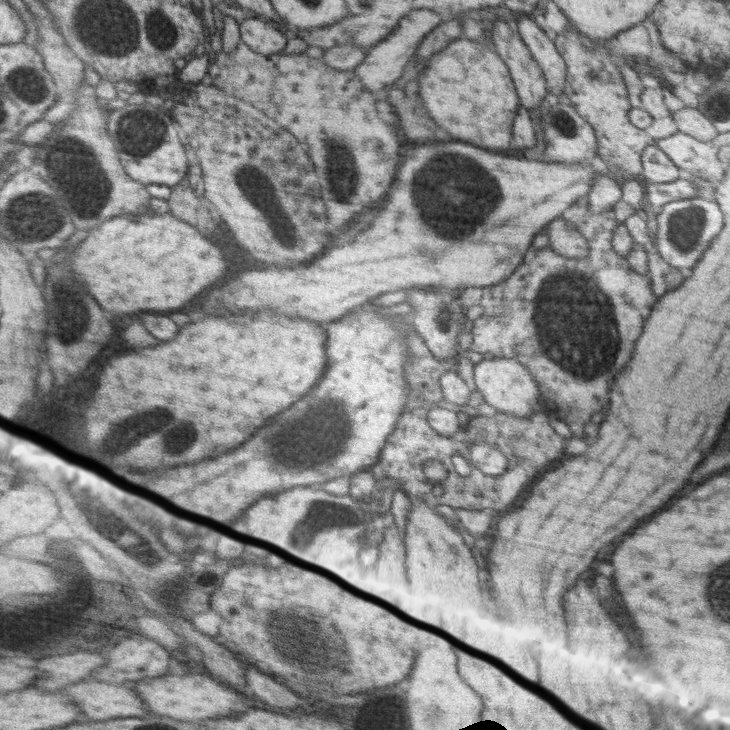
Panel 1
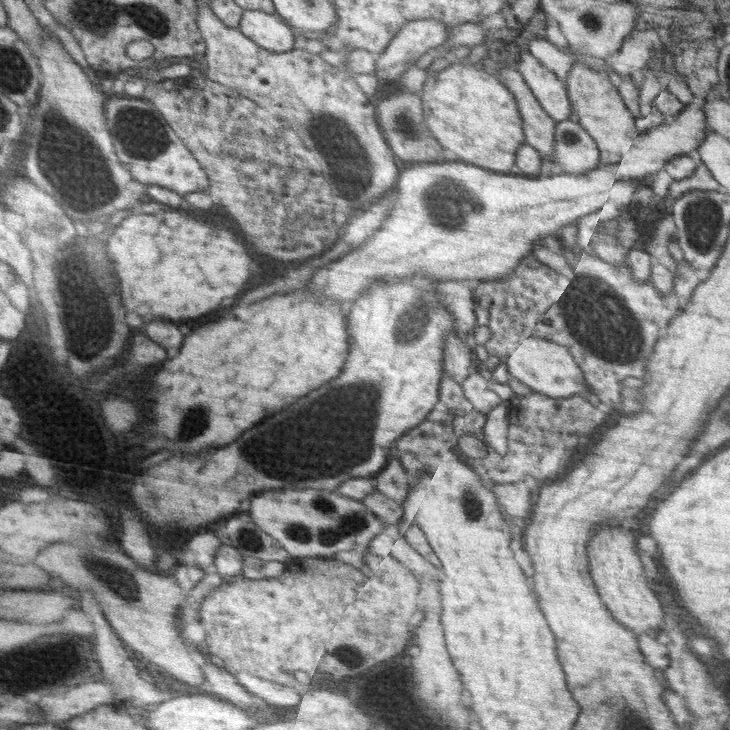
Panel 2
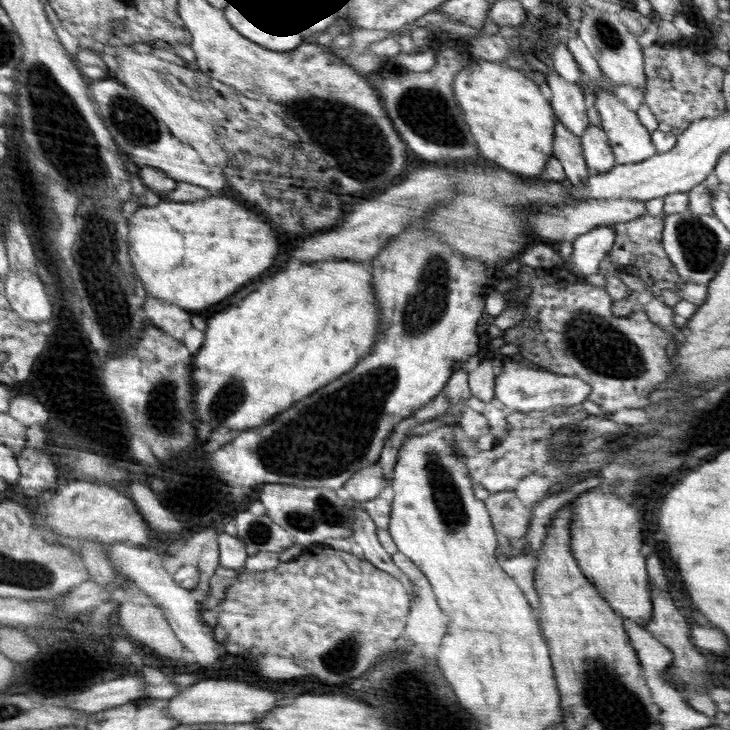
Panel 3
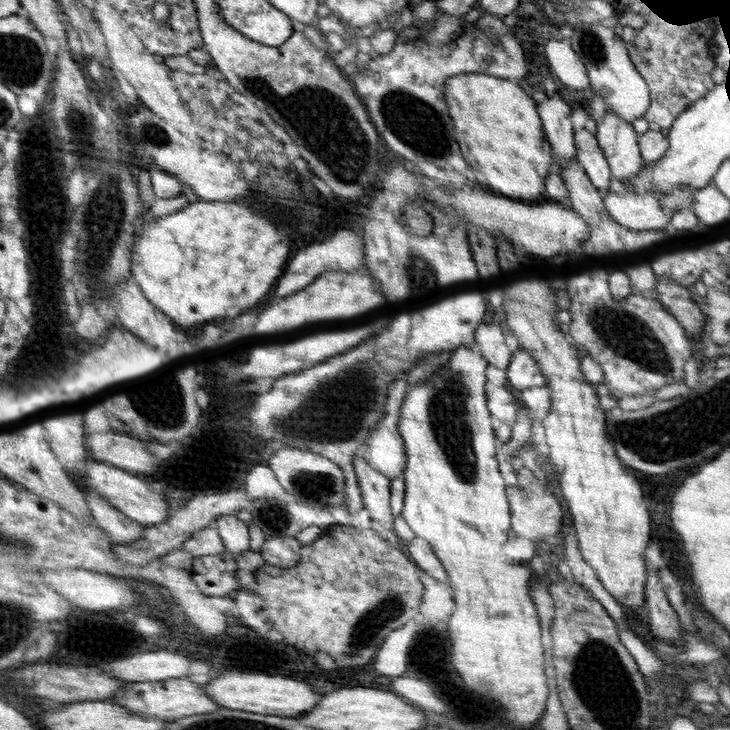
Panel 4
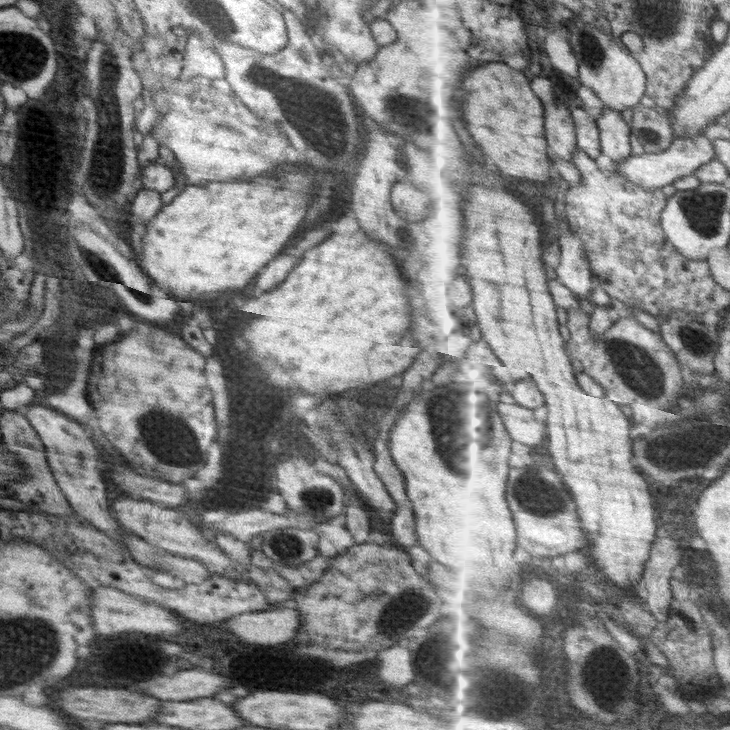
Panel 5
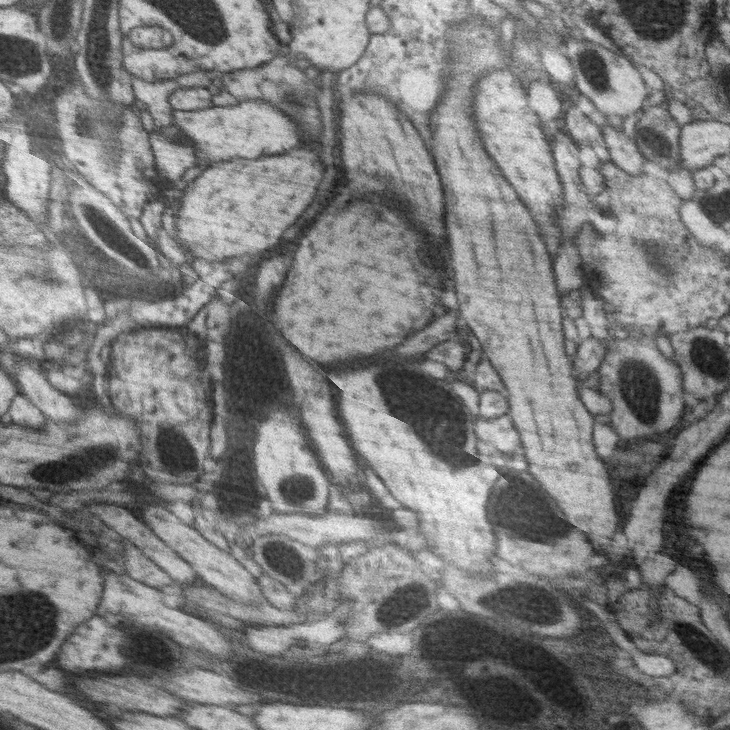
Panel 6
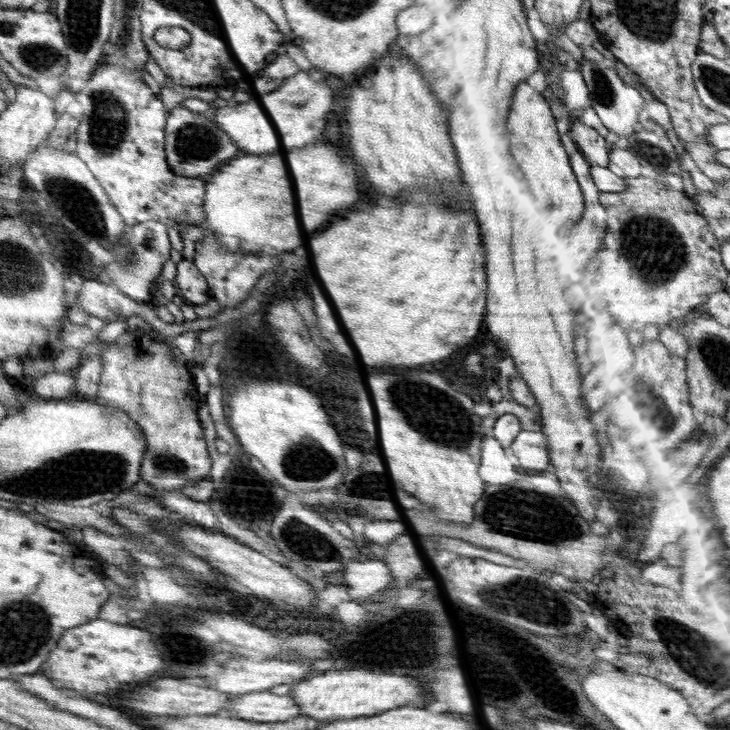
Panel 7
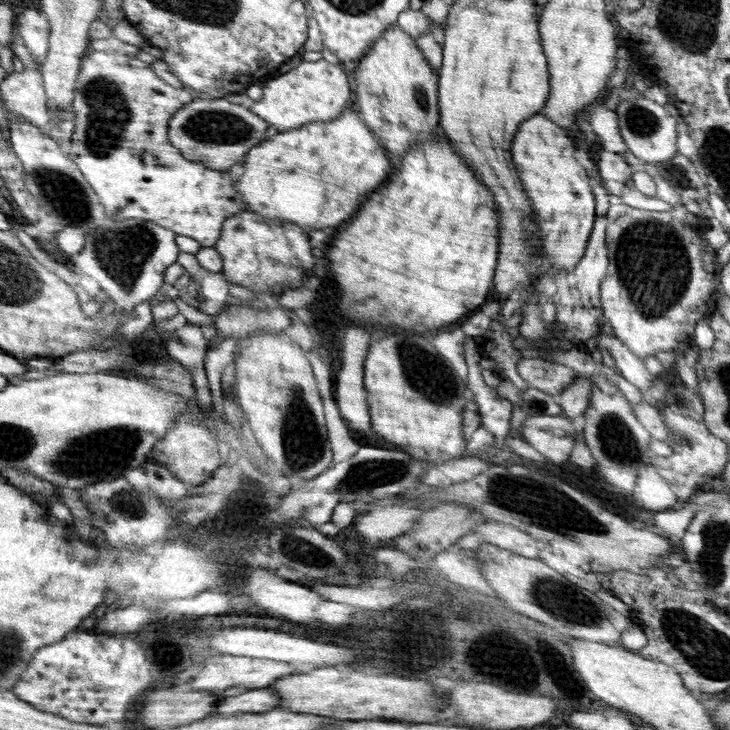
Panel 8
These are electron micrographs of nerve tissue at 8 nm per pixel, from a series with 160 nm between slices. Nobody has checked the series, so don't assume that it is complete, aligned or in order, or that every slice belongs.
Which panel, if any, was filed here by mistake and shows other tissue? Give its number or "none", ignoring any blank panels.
none

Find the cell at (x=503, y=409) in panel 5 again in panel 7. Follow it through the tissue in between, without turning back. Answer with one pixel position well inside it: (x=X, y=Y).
(x=531, y=448)

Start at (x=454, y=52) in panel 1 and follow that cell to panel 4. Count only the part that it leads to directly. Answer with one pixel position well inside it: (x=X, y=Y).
(x=498, y=125)

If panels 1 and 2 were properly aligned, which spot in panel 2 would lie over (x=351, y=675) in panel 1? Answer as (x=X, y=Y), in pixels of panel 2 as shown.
(x=347, y=656)

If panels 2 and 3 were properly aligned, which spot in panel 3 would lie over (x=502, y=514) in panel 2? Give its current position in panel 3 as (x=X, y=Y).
(x=486, y=530)

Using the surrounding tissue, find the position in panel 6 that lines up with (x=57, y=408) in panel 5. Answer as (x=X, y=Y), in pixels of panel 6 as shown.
(x=75, y=404)

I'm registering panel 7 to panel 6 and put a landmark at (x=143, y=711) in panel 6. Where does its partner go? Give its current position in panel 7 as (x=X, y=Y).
(x=149, y=711)

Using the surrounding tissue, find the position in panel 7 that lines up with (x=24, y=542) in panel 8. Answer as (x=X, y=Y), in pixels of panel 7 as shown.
(x=31, y=546)

